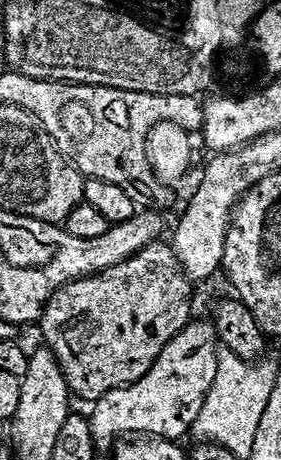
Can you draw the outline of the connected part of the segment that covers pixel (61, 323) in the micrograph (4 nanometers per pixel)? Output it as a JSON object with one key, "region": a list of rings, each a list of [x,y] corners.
{"region":[[[167,247],[143,249],[136,257],[112,269],[72,281],[51,298],[41,326],[47,332],[46,344],[58,361],[58,371],[66,378],[67,387],[76,398],[98,403],[114,389],[137,384],[155,366],[163,348],[192,320],[187,313],[189,285],[183,285],[179,277],[160,276],[159,273],[175,273],[175,265],[155,265],[155,261],[167,261]]]}

